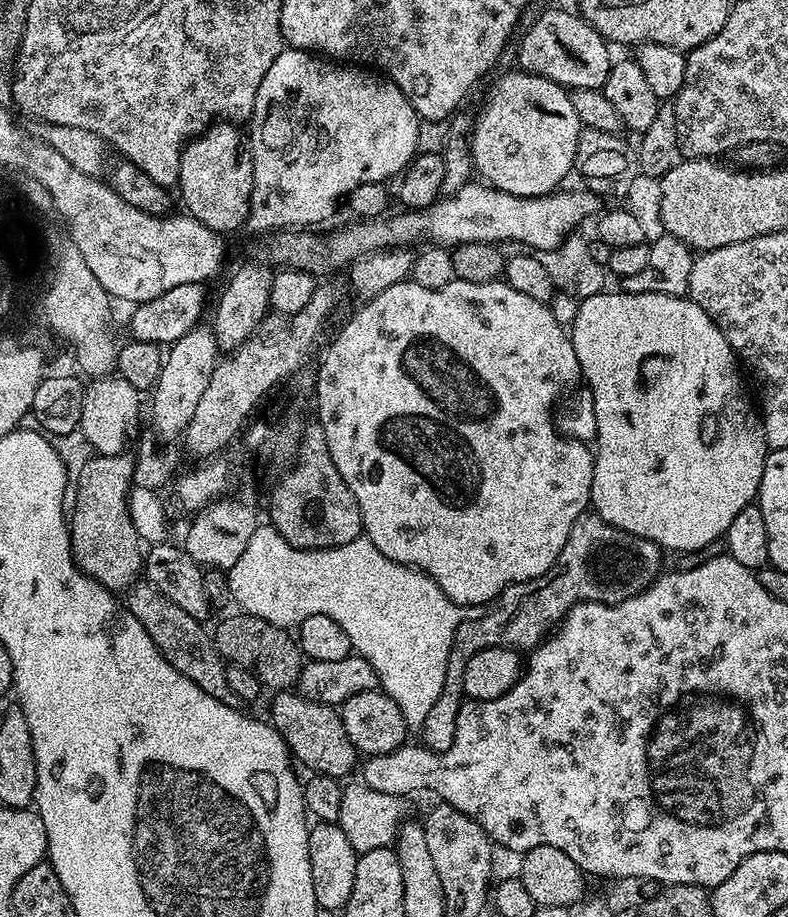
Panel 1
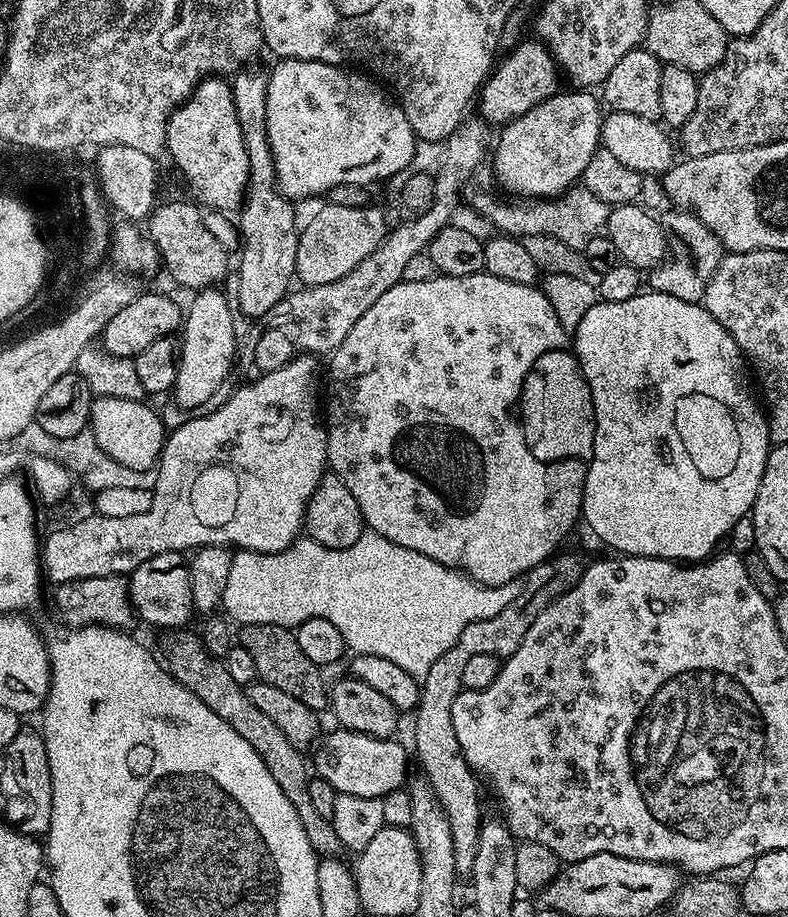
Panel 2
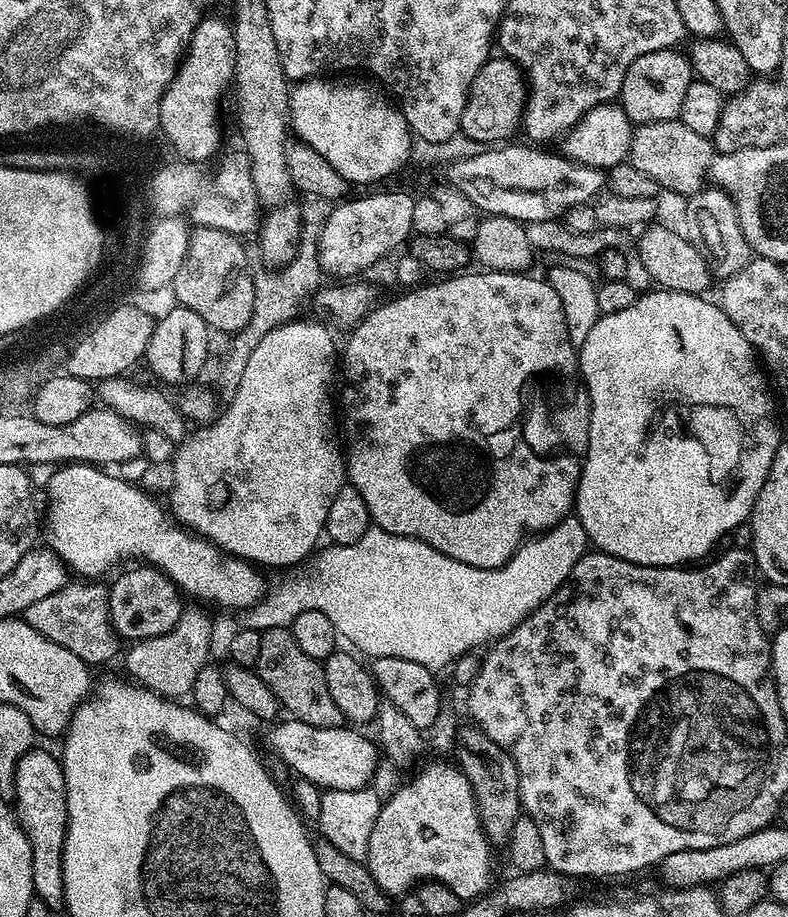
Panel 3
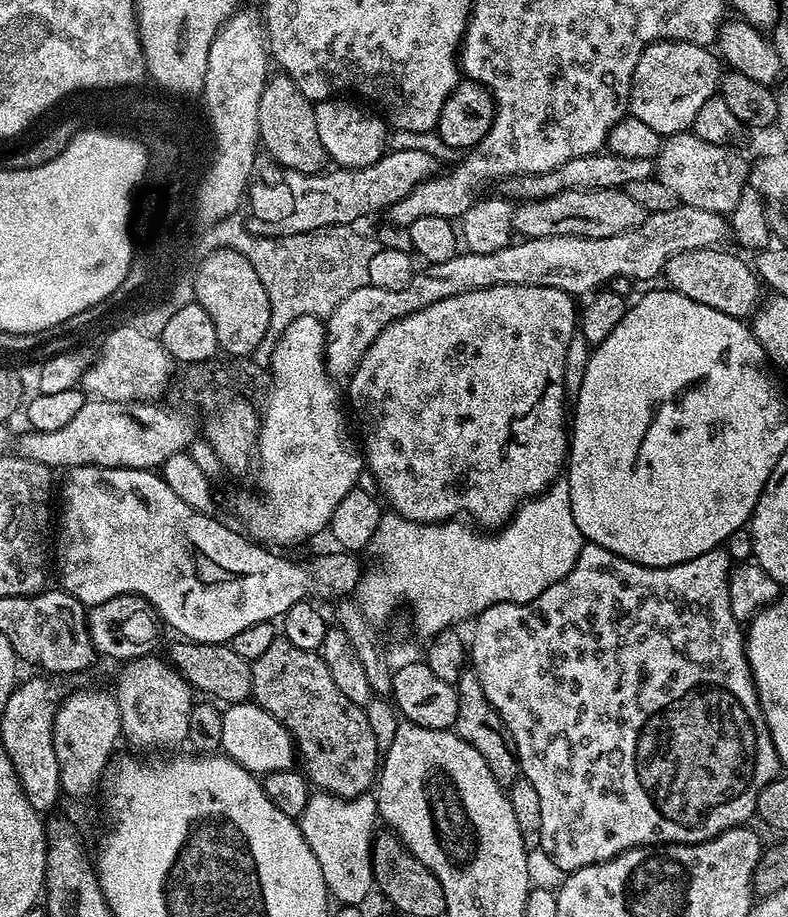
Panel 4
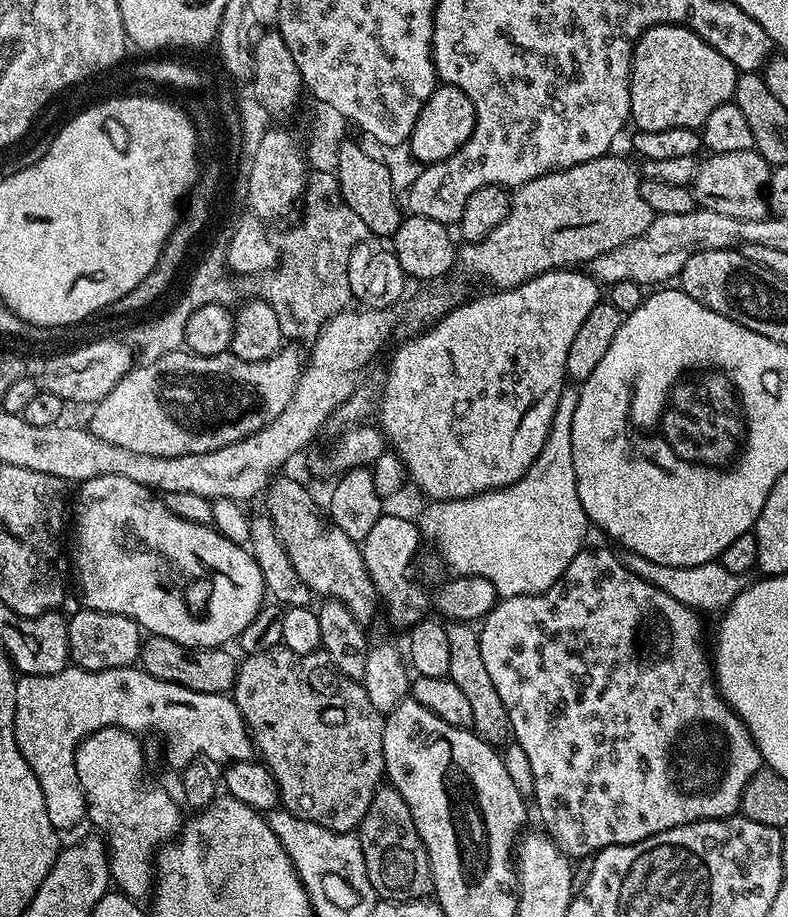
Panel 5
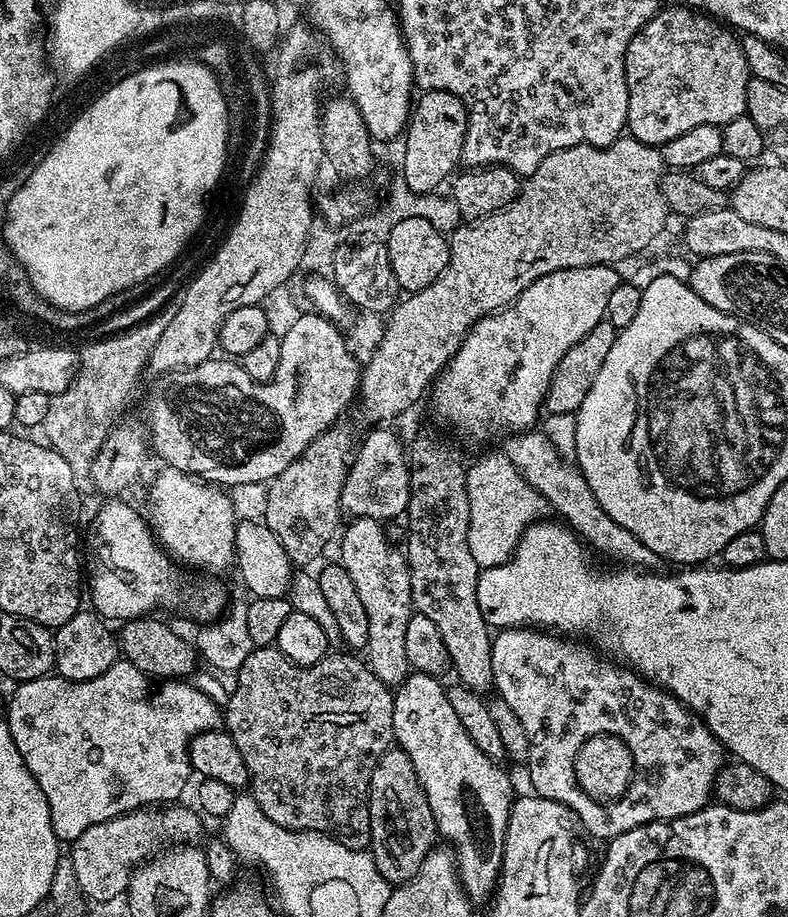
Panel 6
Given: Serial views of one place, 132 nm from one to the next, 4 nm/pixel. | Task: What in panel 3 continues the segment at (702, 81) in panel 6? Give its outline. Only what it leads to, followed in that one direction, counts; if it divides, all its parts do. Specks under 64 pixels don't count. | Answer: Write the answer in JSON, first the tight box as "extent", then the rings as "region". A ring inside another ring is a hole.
{"extent":[618,48,693,125],"region":[[[676,48],[654,50],[639,56],[630,70],[626,70],[618,103],[621,110],[632,119],[633,125],[675,120],[680,115],[682,98],[686,98],[686,90],[690,90],[693,79],[692,62],[685,53],[683,56]]]}

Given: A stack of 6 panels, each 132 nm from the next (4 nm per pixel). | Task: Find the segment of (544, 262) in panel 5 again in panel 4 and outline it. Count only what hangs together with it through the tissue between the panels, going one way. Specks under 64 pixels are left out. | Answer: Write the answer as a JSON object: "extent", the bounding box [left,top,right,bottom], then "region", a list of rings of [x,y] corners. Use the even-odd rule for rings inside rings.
{"extent":[514,190,645,238],"region":[[[570,190],[547,196],[541,200],[526,200],[515,205],[514,226],[524,238],[543,236],[585,236],[610,238],[614,234],[629,232],[644,221],[645,213],[626,190]]]}

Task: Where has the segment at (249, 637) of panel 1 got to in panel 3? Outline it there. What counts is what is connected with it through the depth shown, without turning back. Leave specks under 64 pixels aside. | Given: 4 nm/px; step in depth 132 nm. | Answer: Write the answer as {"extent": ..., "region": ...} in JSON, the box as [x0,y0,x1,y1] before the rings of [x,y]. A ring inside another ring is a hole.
{"extent":[255,628,345,728],"region":[[[266,628],[261,631],[262,646],[258,653],[255,669],[257,674],[270,686],[274,698],[281,709],[291,719],[301,720],[310,726],[319,728],[338,728],[345,723],[344,716],[334,706],[334,698],[330,698],[330,690],[326,687],[326,674],[323,663],[310,654],[305,654],[294,642],[288,628]]]}

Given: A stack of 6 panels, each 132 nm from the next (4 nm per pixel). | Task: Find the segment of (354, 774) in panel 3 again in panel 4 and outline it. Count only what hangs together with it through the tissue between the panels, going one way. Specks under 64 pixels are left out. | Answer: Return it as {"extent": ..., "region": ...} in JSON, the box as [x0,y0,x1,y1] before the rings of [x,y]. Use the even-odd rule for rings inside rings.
{"extent":[220,702,298,774],"region":[[[255,702],[242,704],[229,704],[222,712],[222,742],[220,743],[223,755],[230,757],[238,766],[242,766],[247,772],[263,774],[274,770],[286,770],[297,763],[298,753],[292,742],[292,735],[266,710],[262,710]]]}

